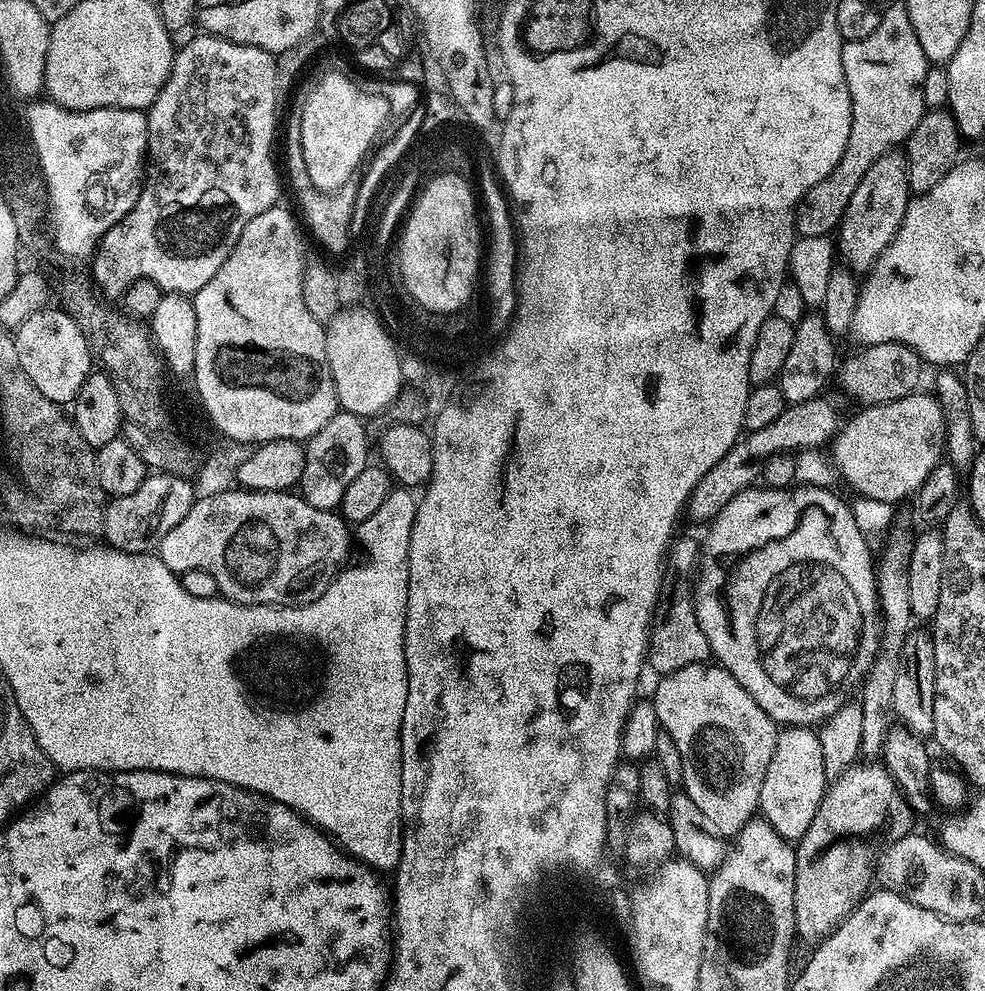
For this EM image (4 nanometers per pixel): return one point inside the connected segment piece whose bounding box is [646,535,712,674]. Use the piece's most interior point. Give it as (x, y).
(677, 641)

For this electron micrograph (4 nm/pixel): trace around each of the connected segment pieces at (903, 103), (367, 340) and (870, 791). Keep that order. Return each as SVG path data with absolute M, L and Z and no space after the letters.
M896 2L883 9L878 30L870 34L870 38L849 40L842 50L842 70L846 74L846 86L850 90L852 103L852 121L850 122L850 142L846 142L846 150L842 150L842 158L822 182L810 186L810 190L796 206L796 230L801 236L822 235L831 237L839 229L840 219L850 206L850 198L854 190L858 190L858 182L866 178L866 170L893 150L907 145L910 134L925 114L922 84L926 82L926 74L930 65L926 54L922 54L922 45L918 43L918 34L914 34L914 26L910 23L908 10L902 2Z
M348 306L340 311L329 324L324 333L326 338L326 358L330 362L330 374L334 378L334 390L339 407L355 416L369 418L383 413L394 402L394 398L402 390L400 375L401 353L396 353L397 341L390 335L381 317L374 311L367 312L364 306Z
M857 762L827 787L818 814L814 814L806 834L795 845L796 859L819 858L821 852L837 841L868 836L894 823L903 812L906 812L905 800L887 768L876 762Z

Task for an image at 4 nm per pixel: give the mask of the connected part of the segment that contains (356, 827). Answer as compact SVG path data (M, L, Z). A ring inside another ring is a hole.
M403 486L393 487L386 502L366 518L366 522L355 525L354 540L364 547L368 560L356 564L353 568L345 567L337 572L336 577L328 583L320 597L308 604L238 604L227 598L193 598L186 590L182 590L179 575L169 570L166 562L152 552L123 552L111 548L110 554L94 554L86 558L70 558L61 551L51 551L48 546L34 546L30 537L20 537L16 540L16 684L12 687L14 698L18 702L18 710L22 710L24 721L30 726L38 746L50 758L53 769L61 773L70 772L173 772L176 776L201 776L207 780L221 780L244 788L247 792L257 792L260 796L269 796L272 800L282 802L288 808L293 808L298 815L303 816L309 824L327 834L347 855L360 861L361 864L377 873L391 873L400 860L400 807L402 806L402 766L400 765L400 727L402 714L406 710L406 694L408 693L408 671L406 670L406 654L404 653L404 631L406 630L406 602L410 594L410 534L416 519L417 497Z

